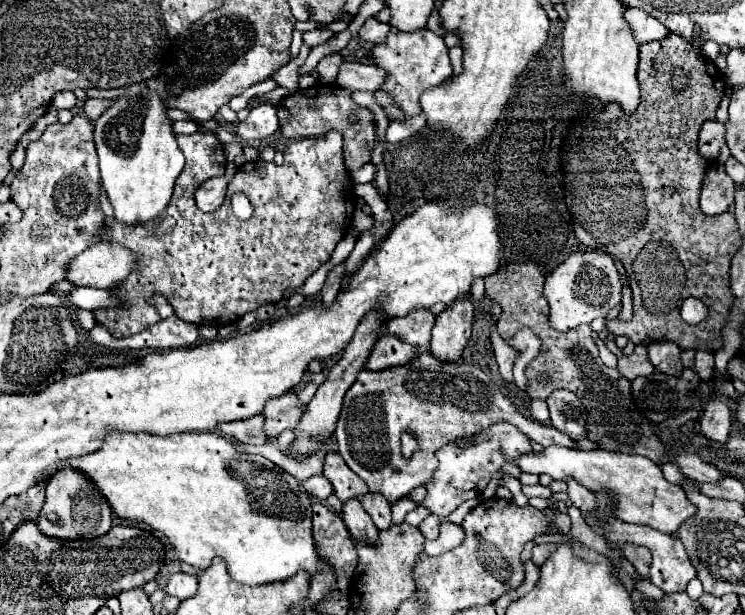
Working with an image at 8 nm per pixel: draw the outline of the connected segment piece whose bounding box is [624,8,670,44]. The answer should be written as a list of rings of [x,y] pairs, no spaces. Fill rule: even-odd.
[[[628,8],[624,12],[624,20],[630,24],[630,30],[634,32],[634,40],[638,40],[638,44],[662,40],[664,36],[670,34],[664,28],[664,24],[660,24],[656,18],[646,14],[642,8]]]

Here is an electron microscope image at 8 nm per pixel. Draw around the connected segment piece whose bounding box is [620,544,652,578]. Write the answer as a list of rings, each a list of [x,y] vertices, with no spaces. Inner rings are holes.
[[[632,544],[620,546],[620,548],[624,550],[624,556],[628,558],[628,562],[632,562],[632,566],[636,568],[638,576],[648,578],[648,568],[650,568],[650,562],[652,562],[650,550],[642,548],[642,546],[632,546]]]

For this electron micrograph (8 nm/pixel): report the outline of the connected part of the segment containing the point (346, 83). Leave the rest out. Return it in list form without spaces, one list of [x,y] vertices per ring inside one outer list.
[[[342,62],[338,76],[336,76],[336,86],[342,86],[344,90],[370,90],[376,92],[378,86],[384,82],[386,74],[378,66],[370,64],[358,64],[358,62]]]

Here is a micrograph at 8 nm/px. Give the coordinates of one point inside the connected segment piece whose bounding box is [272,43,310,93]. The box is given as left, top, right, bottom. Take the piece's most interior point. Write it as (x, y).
(288, 76)

